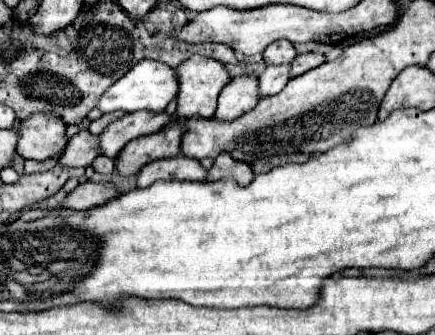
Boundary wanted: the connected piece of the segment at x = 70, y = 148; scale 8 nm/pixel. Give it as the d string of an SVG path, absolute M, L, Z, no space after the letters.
M81 129L75 133L69 141L65 151L59 157L59 165L65 169L73 167L87 167L93 163L93 159L99 155L99 145L97 137L91 135L87 129Z

